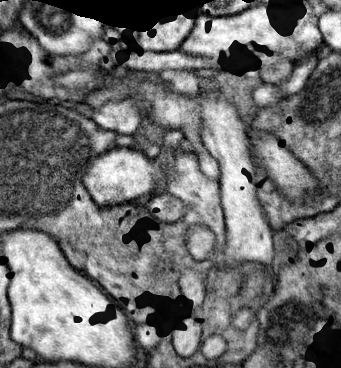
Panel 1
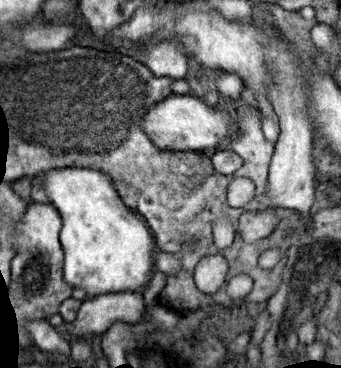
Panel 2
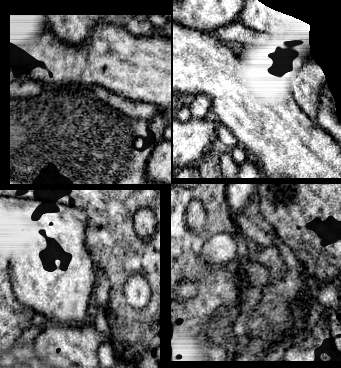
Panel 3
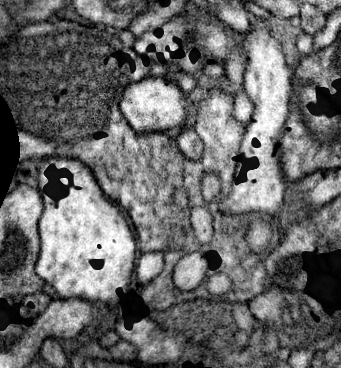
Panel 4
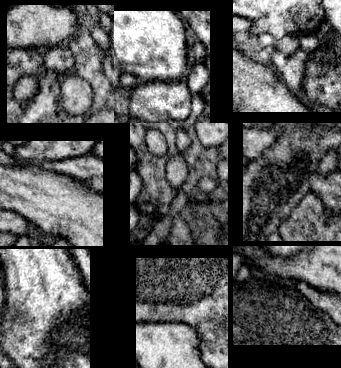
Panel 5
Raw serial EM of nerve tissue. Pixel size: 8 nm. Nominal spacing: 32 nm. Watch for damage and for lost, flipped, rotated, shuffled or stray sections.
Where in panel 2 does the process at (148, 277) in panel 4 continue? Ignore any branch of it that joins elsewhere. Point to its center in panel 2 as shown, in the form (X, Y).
(166, 263)

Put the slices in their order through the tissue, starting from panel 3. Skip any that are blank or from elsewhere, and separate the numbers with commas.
3, 5, 2, 1, 4

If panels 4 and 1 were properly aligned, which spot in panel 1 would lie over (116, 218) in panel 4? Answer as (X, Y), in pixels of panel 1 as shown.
(86, 286)

